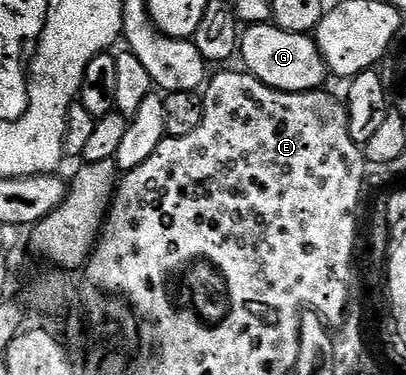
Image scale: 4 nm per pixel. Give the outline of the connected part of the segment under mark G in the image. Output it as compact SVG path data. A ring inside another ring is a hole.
M271 22L249 24L239 33L238 60L244 63L241 64L243 71L283 92L315 92L325 87L324 79L330 76L328 65L311 35L287 32Z

